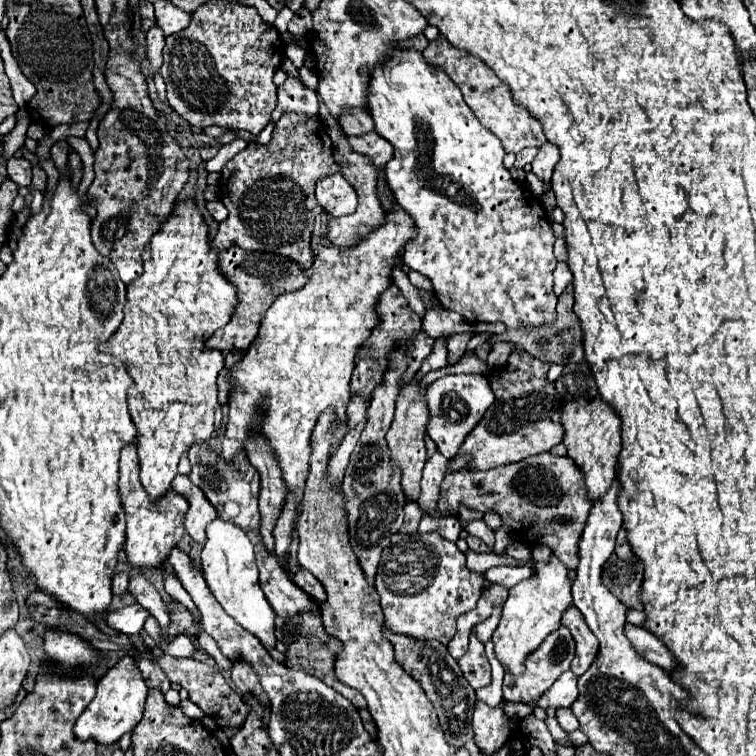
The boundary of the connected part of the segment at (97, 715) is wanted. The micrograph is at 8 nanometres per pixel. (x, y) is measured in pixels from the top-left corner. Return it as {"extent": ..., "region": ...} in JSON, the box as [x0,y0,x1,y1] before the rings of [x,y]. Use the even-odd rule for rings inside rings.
{"extent":[74,656,146,744],"region":[[[122,656],[98,682],[96,688],[96,696],[94,700],[86,706],[86,710],[80,714],[76,726],[74,726],[74,734],[84,740],[84,738],[94,738],[96,742],[102,744],[112,744],[116,740],[120,740],[122,734],[130,732],[136,728],[136,724],[142,720],[142,712],[144,712],[144,702],[146,702],[146,682],[142,678],[142,672],[138,670],[136,662],[132,656]]]}

